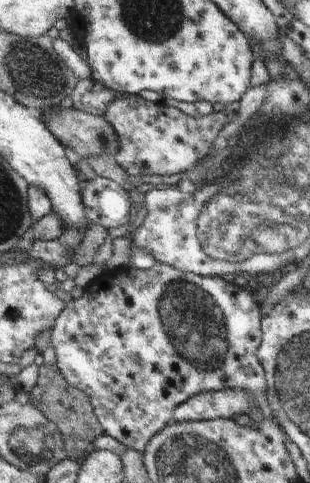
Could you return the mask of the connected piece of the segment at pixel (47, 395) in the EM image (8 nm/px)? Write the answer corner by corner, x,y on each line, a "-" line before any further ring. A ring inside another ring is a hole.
57,363
44,364
40,367
37,382
29,393
30,401
36,408
40,408
48,420
58,425
64,440
66,440
66,456
68,459
83,462
89,454
96,450
93,445
98,436
105,434
104,427
100,424
98,415
94,412
92,401
87,394
74,388
64,376

